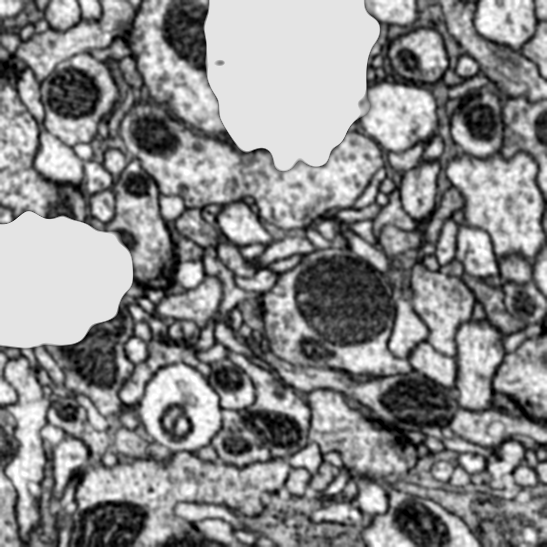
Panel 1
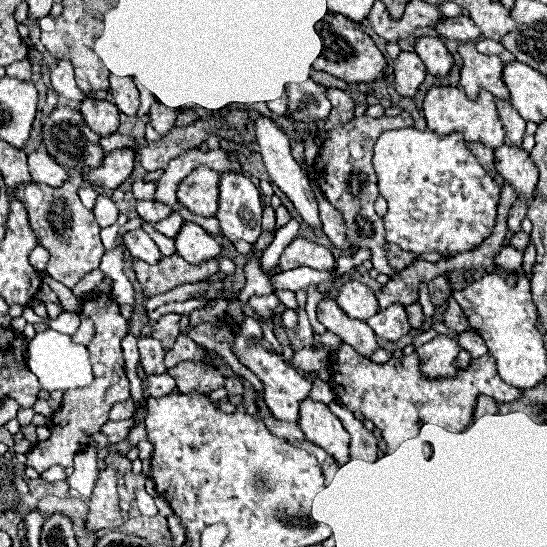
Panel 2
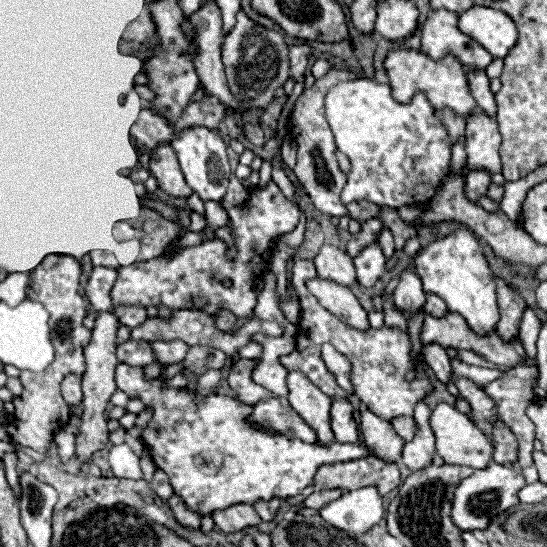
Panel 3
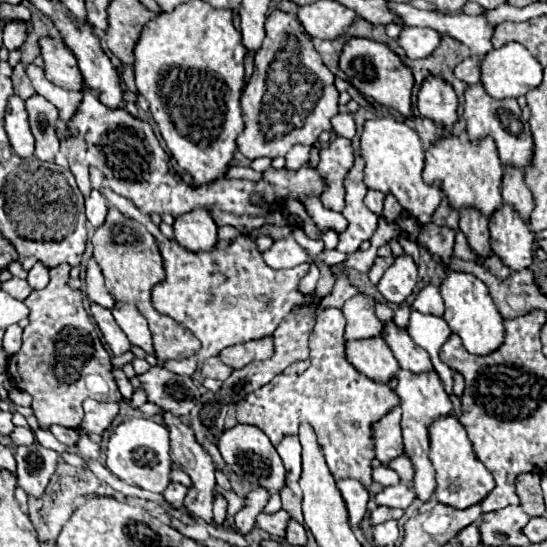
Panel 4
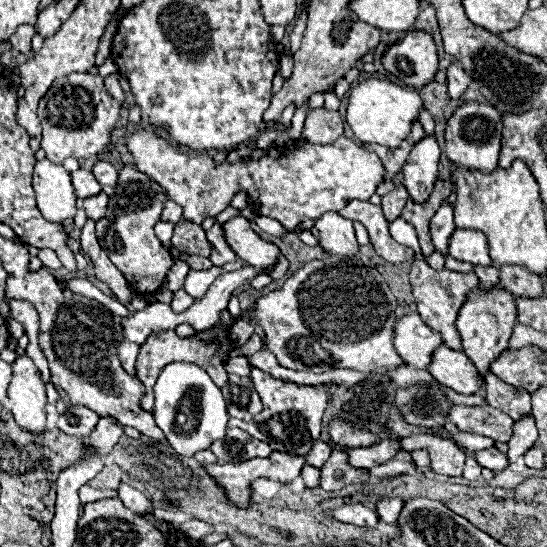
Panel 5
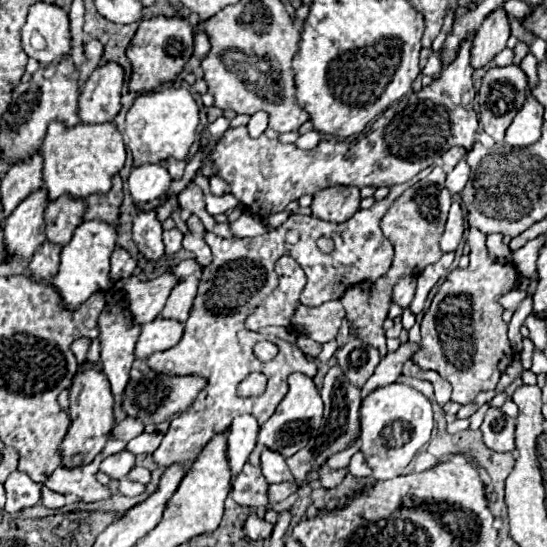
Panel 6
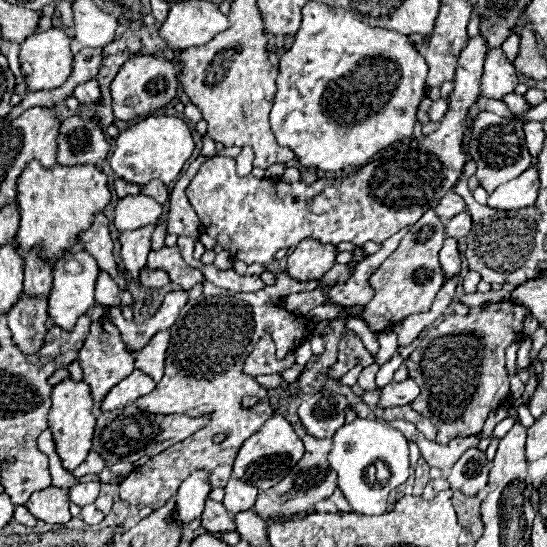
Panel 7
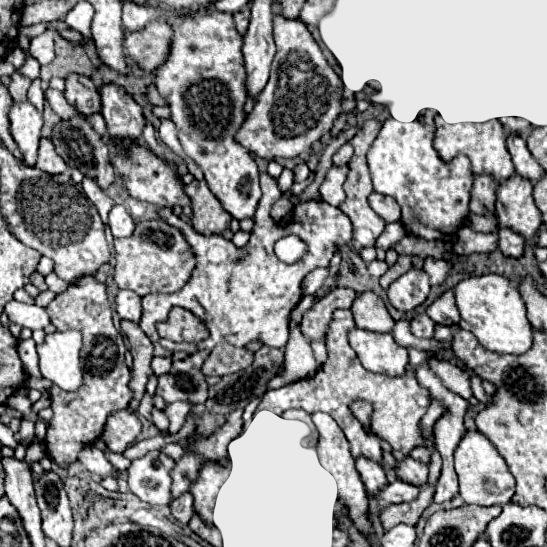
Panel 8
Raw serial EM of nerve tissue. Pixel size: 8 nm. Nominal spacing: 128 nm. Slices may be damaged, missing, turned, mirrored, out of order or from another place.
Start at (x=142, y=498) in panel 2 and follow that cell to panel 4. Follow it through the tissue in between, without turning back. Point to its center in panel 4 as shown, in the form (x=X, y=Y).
(x=139, y=458)

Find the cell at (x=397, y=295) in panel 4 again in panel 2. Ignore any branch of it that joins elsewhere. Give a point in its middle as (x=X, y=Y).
(x=392, y=325)

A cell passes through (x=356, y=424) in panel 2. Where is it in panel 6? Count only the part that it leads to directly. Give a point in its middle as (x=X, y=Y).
(x=120, y=534)

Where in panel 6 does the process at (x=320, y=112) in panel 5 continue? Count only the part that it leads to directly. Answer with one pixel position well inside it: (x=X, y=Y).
(x=162, y=212)

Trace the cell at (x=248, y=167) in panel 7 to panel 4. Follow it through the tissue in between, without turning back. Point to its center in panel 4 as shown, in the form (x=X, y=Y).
(x=299, y=156)

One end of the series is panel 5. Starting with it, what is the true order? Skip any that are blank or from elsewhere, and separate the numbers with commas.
5, 1, 7, 6, 4, 8, 3, 2

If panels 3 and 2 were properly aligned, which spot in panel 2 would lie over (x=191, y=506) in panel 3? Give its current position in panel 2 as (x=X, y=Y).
(x=208, y=542)

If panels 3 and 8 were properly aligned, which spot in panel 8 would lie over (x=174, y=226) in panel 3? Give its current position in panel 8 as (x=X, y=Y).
(x=203, y=255)

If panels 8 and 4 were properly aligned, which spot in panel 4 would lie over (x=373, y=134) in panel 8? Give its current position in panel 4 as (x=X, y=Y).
(x=365, y=139)

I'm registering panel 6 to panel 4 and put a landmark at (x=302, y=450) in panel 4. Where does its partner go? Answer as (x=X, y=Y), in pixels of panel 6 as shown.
(x=238, y=415)

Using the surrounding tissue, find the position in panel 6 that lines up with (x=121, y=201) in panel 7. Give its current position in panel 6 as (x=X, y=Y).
(x=138, y=172)

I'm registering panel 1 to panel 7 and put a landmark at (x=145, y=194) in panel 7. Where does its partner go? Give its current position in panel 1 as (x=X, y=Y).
(x=411, y=166)

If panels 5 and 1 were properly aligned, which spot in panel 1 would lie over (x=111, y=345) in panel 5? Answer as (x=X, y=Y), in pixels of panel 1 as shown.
(x=109, y=331)

